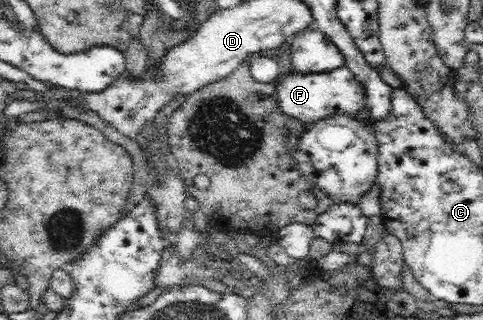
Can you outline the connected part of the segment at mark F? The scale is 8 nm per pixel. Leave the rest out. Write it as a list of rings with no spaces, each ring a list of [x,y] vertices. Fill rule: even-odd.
[[[345,65],[327,73],[301,74],[295,71],[284,76],[280,74],[275,82],[281,111],[304,123],[319,121],[338,113],[357,115],[368,107],[364,85]]]

